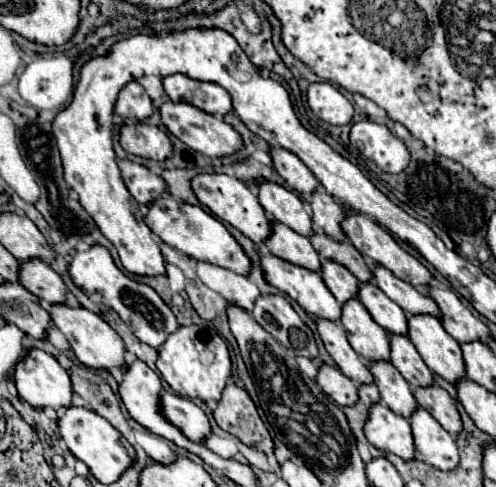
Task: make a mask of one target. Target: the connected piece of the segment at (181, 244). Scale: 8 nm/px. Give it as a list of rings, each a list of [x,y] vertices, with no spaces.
[[[171,193],[163,195],[163,199],[159,199],[159,203],[155,203],[155,207],[149,207],[149,211],[145,215],[145,223],[157,237],[161,237],[163,243],[179,249],[181,253],[193,257],[195,261],[213,263],[213,265],[231,269],[233,273],[239,273],[239,275],[249,275],[249,271],[251,271],[249,257],[245,255],[243,247],[235,241],[235,237],[227,231],[227,227],[221,221],[217,221],[213,215],[205,213],[201,207],[175,199]]]

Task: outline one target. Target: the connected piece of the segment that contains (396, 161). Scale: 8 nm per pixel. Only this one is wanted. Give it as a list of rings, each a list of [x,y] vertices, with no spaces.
[[[359,121],[351,127],[351,143],[385,173],[401,173],[409,165],[409,151],[385,125]]]

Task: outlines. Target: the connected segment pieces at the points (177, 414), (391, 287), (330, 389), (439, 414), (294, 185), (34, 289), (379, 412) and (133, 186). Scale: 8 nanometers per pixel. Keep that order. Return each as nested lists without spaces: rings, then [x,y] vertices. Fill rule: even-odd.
[[[163,393],[161,411],[171,423],[175,423],[175,427],[179,427],[195,443],[205,443],[207,435],[211,433],[207,415],[187,397],[179,397],[175,393]]]
[[[377,267],[373,271],[373,279],[375,279],[377,287],[389,299],[393,299],[407,315],[433,315],[433,317],[441,319],[441,309],[429,295],[417,291],[413,285],[409,285],[401,279],[397,279],[385,267]]]
[[[321,365],[319,375],[317,375],[317,383],[341,407],[355,405],[359,399],[357,385],[349,377],[345,377],[337,367]]]
[[[439,385],[435,387],[419,387],[415,389],[415,399],[419,407],[423,407],[427,413],[431,413],[433,419],[441,423],[445,431],[449,431],[453,437],[457,437],[463,431],[463,423],[457,411],[457,401],[451,399],[451,395],[441,389]]]
[[[273,147],[271,157],[275,163],[275,171],[285,179],[289,189],[301,193],[303,197],[309,197],[313,191],[317,191],[319,181],[297,155],[293,155],[291,151],[283,151],[281,147]]]
[[[35,259],[35,263],[21,263],[19,277],[23,287],[39,299],[51,305],[67,303],[67,287],[63,279],[51,267],[47,267],[47,263],[39,263],[39,259]]]
[[[383,401],[377,403],[365,425],[367,441],[383,453],[393,453],[403,461],[415,459],[411,425],[401,415],[395,415]]]
[[[123,159],[123,161],[119,161],[119,169],[121,169],[123,181],[125,181],[129,193],[133,195],[133,199],[139,205],[147,207],[149,203],[153,203],[155,199],[159,199],[167,191],[163,177],[151,173],[143,165],[137,165],[133,161]]]

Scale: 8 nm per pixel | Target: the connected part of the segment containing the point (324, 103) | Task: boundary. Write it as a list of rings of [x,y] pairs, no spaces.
[[[331,83],[309,85],[307,103],[319,119],[331,125],[347,125],[353,117],[353,105]]]

